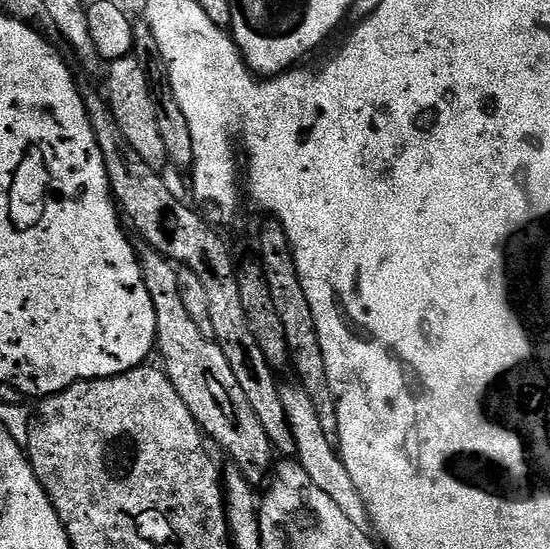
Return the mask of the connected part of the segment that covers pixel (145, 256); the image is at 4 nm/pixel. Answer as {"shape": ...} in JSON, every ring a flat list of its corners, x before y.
{"shape":[[144,247,138,258,149,298,153,298,153,310,157,314,155,342,157,352,163,355,161,364,167,377,173,382,177,394,181,394,181,402,189,406,189,414,193,414,203,429,204,437,211,442,216,440,231,455,238,471,252,486,262,485,273,468,269,434,265,434,257,414,253,414,253,406,249,406,249,398,245,398,245,393,241,391,221,346,212,342,208,333,202,332,197,322,189,318,189,310,185,310,185,302,181,298,181,286,177,286,179,268,155,248]]}

